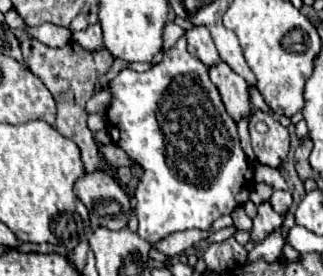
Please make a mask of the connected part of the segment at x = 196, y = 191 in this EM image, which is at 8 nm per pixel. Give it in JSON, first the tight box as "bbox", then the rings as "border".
{"bbox":[108,37,254,245],"border":[[[180,37],[176,45],[164,53],[164,59],[148,71],[136,73],[122,69],[110,83],[110,91],[114,93],[112,105],[108,107],[110,139],[144,169],[136,187],[140,237],[156,245],[176,231],[208,229],[218,217],[228,215],[248,199],[248,193],[254,187],[254,173],[240,147],[236,123],[226,113],[218,89],[208,77],[206,65],[186,49],[186,37]]]}

